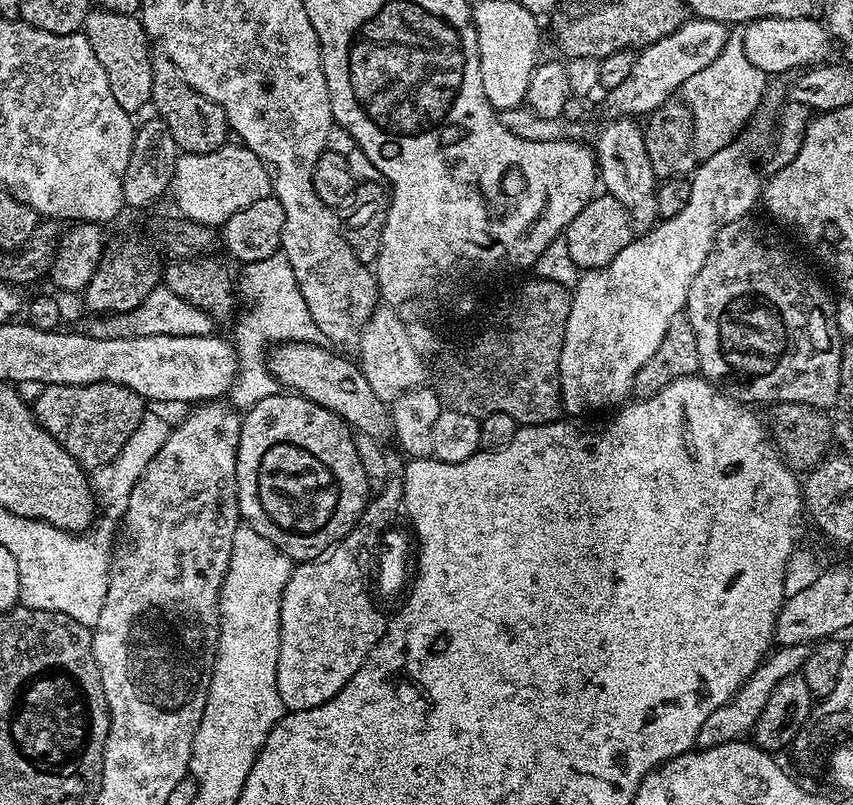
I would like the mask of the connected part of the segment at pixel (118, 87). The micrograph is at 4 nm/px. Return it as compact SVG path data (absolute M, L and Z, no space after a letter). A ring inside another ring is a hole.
M92 10L84 19L82 31L94 50L94 58L98 58L98 62L102 62L102 70L106 70L106 78L110 82L110 90L114 90L118 106L122 106L122 110L129 114L136 114L139 108L149 107L154 90L154 52L148 49L148 31L139 19L136 16Z

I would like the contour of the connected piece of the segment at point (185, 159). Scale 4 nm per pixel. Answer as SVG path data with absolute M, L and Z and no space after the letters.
M232 142L206 154L190 152L181 155L172 176L170 192L176 195L179 213L185 219L196 224L220 226L238 210L246 210L246 206L273 195L274 176L258 154L243 143Z

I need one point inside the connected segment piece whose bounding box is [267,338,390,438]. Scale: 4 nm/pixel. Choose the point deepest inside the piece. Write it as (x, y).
(306, 368)

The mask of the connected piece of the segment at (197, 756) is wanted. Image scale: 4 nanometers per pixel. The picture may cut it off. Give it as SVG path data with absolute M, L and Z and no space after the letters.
M237 527L232 536L232 549L228 551L228 569L225 570L224 579L220 583L218 603L218 627L214 637L214 655L210 661L210 675L208 678L208 697L206 706L202 710L202 722L198 722L198 730L194 734L192 743L193 761L199 760L224 760L235 752L242 754L242 760L257 760L260 757L260 748L266 742L272 727L286 714L282 698L278 694L278 650L280 649L280 603L284 587L294 567L293 561L288 559L284 551L274 543L267 535L264 536L256 528Z

